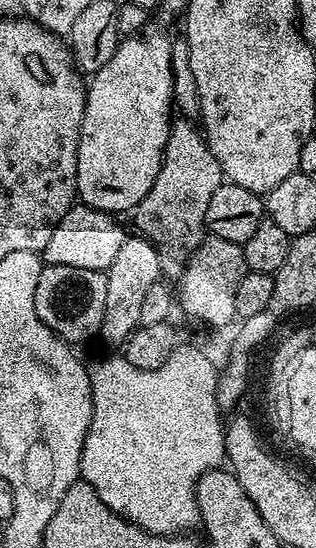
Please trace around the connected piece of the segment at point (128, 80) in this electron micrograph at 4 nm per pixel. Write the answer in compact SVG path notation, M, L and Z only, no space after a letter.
M154 27L124 36L113 59L90 78L77 143L75 192L82 204L120 215L149 195L173 124L172 40L172 34Z

